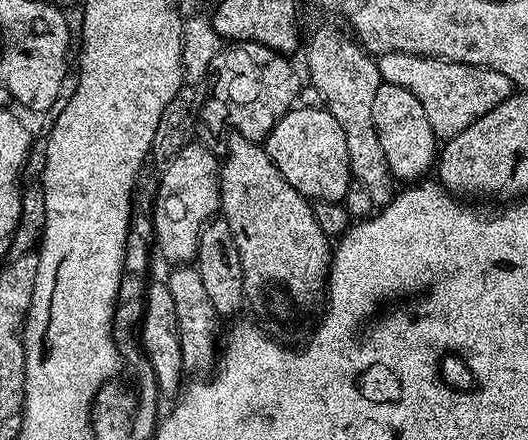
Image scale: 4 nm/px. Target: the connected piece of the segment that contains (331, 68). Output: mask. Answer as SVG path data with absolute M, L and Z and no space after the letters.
M314 32L310 36L310 45L306 48L306 64L310 67L309 83L320 90L326 111L334 115L336 122L340 122L344 130L344 138L348 142L351 177L368 190L373 204L387 204L396 195L396 181L388 166L388 158L380 147L380 138L374 125L372 101L376 99L376 90L383 84L377 59L353 35Z

